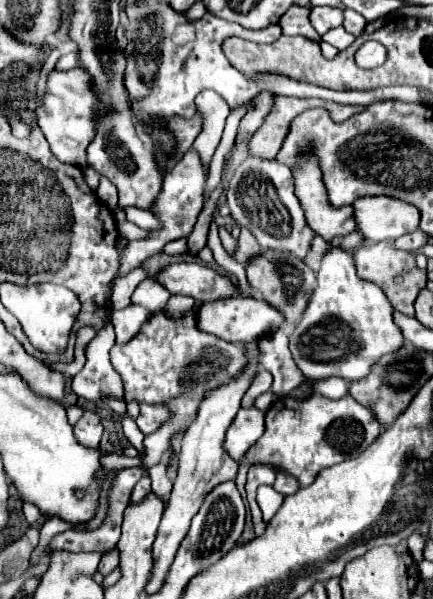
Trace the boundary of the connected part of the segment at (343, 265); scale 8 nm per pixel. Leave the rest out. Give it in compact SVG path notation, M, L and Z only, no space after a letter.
M344 250L324 254L318 286L290 336L290 352L302 374L310 382L332 376L356 382L366 378L384 354L400 350L402 344L404 336L394 322L394 306L376 284L358 278L352 254Z

